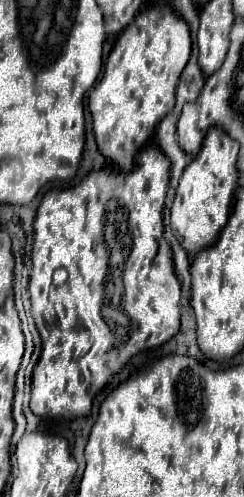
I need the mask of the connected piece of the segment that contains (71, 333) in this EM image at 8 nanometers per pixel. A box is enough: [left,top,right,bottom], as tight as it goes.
[30,146,180,418]

